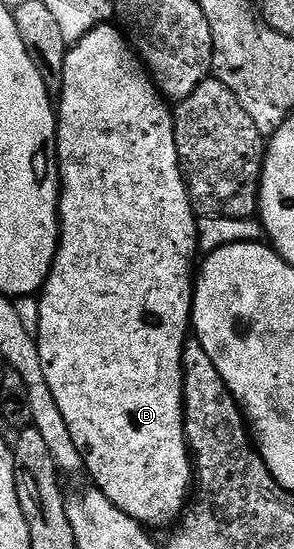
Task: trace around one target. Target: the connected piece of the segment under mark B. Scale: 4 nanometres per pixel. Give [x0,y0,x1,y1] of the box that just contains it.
[36,23,197,529]

